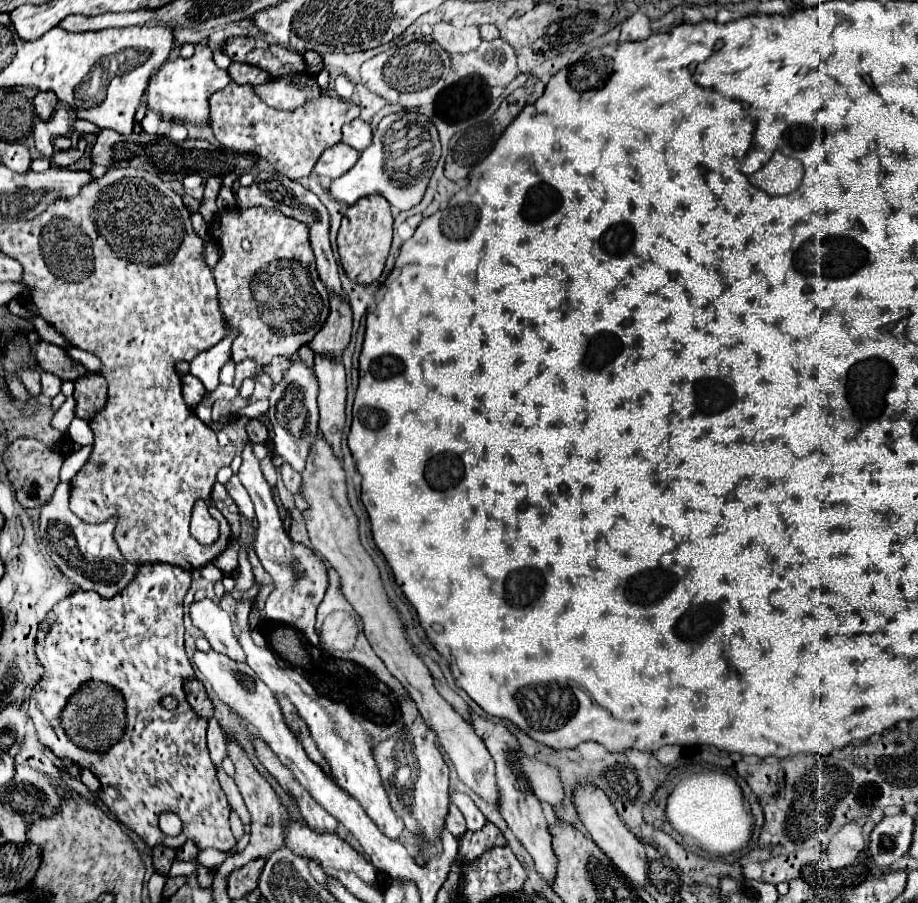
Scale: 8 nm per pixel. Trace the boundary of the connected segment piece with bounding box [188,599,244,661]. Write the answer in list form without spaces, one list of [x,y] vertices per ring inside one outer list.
[[[204,599],[190,603],[188,617],[204,633],[214,651],[224,653],[234,661],[244,661],[242,649],[238,647],[238,639],[232,629],[232,619],[216,601]]]

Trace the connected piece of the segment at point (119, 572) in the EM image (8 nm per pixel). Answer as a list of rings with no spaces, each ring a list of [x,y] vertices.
[[[60,483],[52,493],[50,501],[40,507],[40,519],[38,519],[40,541],[44,541],[50,559],[56,563],[62,575],[66,575],[84,591],[96,591],[104,599],[112,599],[136,579],[138,565],[126,561],[118,545],[114,543],[114,529],[116,529],[114,517],[104,523],[84,523],[78,515],[74,515],[68,509],[68,497],[70,497],[70,485]]]

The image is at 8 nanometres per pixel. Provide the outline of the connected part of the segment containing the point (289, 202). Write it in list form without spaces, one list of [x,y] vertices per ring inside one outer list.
[[[258,173],[254,177],[254,183],[250,187],[240,187],[236,193],[236,209],[244,211],[250,209],[254,205],[266,205],[266,207],[274,207],[278,211],[282,211],[286,217],[292,217],[300,223],[304,223],[310,231],[310,245],[312,251],[316,255],[316,265],[318,265],[318,275],[320,279],[326,283],[326,287],[336,293],[336,295],[344,295],[342,287],[340,287],[340,279],[338,279],[338,263],[334,259],[330,241],[328,241],[328,229],[330,229],[330,219],[328,219],[328,209],[324,207],[324,203],[318,199],[316,193],[312,193],[310,189],[306,189],[304,185],[300,185],[294,179],[288,179],[286,175],[278,175],[278,173]]]

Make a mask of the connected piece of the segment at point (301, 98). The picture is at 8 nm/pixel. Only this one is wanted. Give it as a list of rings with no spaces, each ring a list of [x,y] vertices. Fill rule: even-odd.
[[[308,73],[296,75],[296,77],[272,79],[256,87],[256,91],[274,109],[294,109],[302,105],[306,99],[314,99],[322,95],[314,75],[308,75]]]

